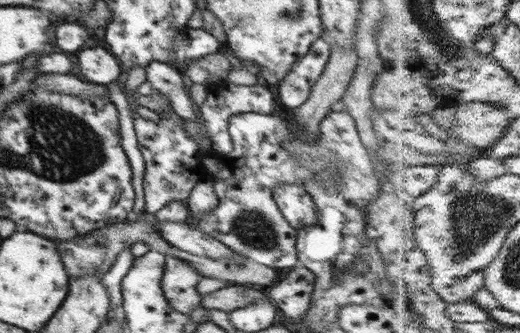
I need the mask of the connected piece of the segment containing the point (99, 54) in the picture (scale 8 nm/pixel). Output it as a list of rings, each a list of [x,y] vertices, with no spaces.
[[[107,48],[79,50],[77,54],[78,75],[86,81],[108,85],[121,78],[123,68],[116,56]]]

